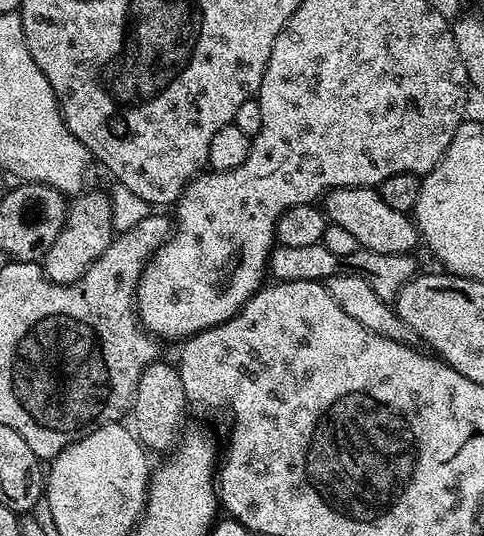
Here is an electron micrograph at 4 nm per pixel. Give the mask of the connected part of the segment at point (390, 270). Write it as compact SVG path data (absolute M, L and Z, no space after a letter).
M323 243L313 246L276 246L271 249L269 272L276 281L309 282L318 280L325 282L330 276L338 276L342 268L342 271L353 272L356 276L365 278L365 282L369 282L369 286L373 286L373 290L377 290L377 298L391 302L410 280L415 279L417 275L415 258L411 254L377 254L360 250L342 257L341 260L337 254L329 254L329 250L325 250Z

